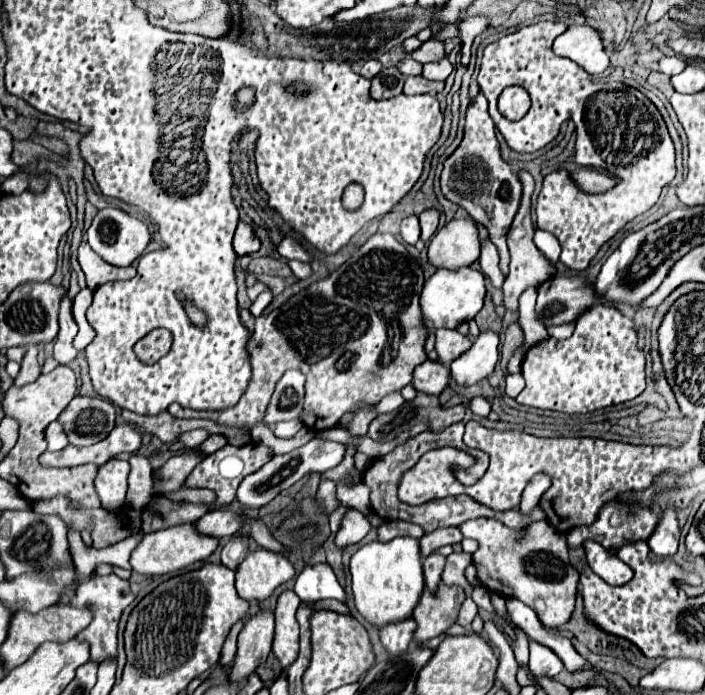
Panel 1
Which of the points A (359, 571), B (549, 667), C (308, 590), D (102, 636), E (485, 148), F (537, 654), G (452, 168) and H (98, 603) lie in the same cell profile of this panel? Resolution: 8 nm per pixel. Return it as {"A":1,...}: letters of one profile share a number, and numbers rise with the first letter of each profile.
{"A":1,"B":2,"C":3,"D":4,"E":5,"F":2,"G":5,"H":4}

